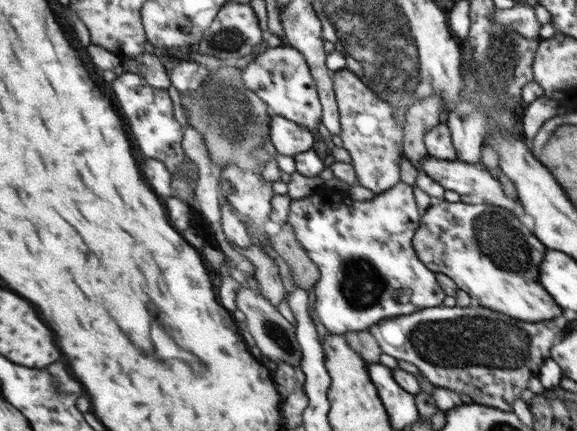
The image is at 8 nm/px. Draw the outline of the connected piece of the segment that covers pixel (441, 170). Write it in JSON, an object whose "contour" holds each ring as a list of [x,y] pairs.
{"contour":[[[424,156],[419,160],[418,172],[429,176],[444,190],[452,190],[456,194],[476,194],[484,203],[509,208],[514,215],[524,214],[517,199],[508,199],[504,196],[500,184],[486,172],[482,166],[466,164],[457,159],[447,161]]]}

